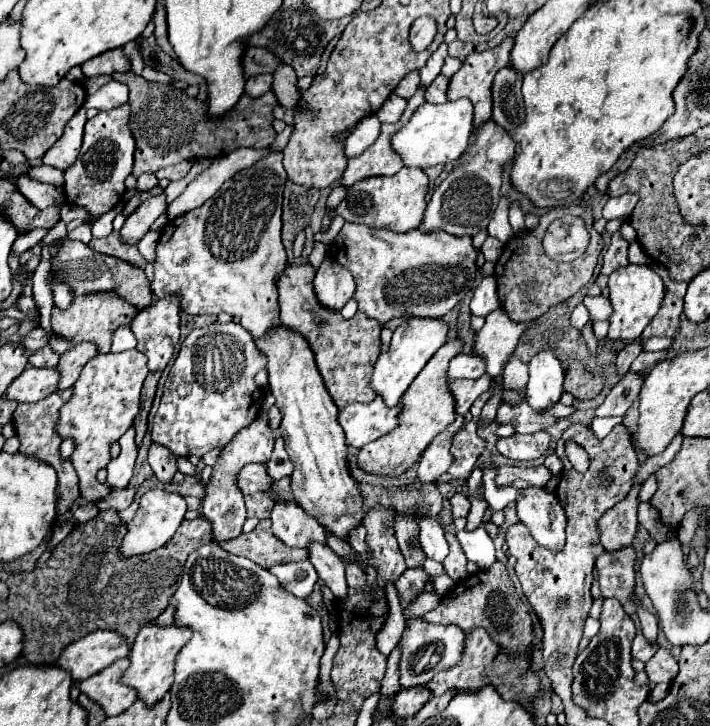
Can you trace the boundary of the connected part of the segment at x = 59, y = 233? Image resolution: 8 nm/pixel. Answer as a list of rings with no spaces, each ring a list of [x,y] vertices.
[[[59,221],[42,239],[42,243],[49,245],[58,239],[66,238],[67,234],[66,224],[63,221]]]

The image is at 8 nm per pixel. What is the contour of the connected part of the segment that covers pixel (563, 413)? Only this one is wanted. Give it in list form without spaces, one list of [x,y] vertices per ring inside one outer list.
[[[558,402],[555,405],[553,405],[550,409],[542,411],[541,413],[549,414],[558,419],[566,419],[569,418],[572,415],[572,413],[574,413],[574,411],[576,411],[576,407],[574,407],[574,405],[566,406]]]

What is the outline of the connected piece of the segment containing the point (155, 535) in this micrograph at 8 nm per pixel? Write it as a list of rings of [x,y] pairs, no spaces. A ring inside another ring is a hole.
[[[162,489],[146,491],[140,497],[140,507],[134,519],[128,523],[128,533],[124,535],[120,543],[120,553],[124,557],[134,557],[134,555],[142,555],[162,547],[164,543],[168,543],[168,539],[172,539],[172,535],[176,533],[176,527],[180,527],[184,513],[186,513],[186,501],[178,493],[168,493]]]

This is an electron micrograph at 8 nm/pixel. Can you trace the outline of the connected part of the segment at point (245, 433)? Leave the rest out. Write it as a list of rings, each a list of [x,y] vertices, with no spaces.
[[[256,419],[254,423],[244,427],[240,433],[236,433],[234,439],[220,451],[218,463],[214,465],[212,479],[206,487],[206,505],[204,505],[204,515],[212,523],[212,529],[214,529],[214,543],[234,539],[236,535],[242,533],[242,525],[246,521],[246,507],[244,507],[244,495],[236,487],[236,475],[240,467],[244,467],[246,463],[268,461],[272,449],[274,449],[274,433],[268,421]]]

